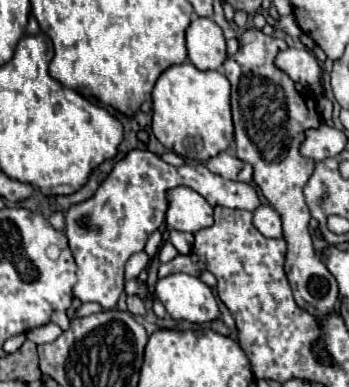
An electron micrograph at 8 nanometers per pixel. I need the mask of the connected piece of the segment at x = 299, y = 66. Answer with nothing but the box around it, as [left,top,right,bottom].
[275,48,321,94]

